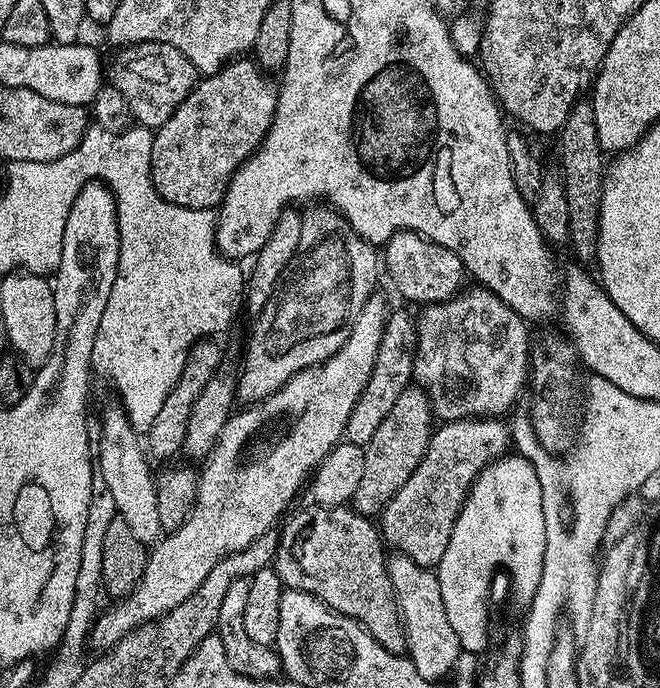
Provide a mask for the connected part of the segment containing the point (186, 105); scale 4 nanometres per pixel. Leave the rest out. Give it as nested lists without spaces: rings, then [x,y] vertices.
[[[237,58],[222,70],[197,79],[196,85],[180,103],[178,110],[170,114],[161,128],[155,129],[152,138],[152,185],[158,190],[160,197],[183,208],[215,209],[223,200],[232,175],[260,147],[270,130],[277,95],[277,81],[266,74],[252,58]]]

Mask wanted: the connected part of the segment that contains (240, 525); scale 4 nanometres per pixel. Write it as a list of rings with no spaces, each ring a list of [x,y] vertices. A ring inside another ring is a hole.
[[[373,294],[366,306],[362,306],[362,314],[358,314],[350,338],[346,338],[346,342],[329,360],[317,364],[315,368],[307,368],[294,374],[294,378],[287,380],[277,392],[270,394],[265,400],[247,405],[243,409],[245,412],[237,411],[229,418],[218,442],[212,447],[212,453],[203,461],[204,469],[199,469],[200,485],[191,516],[184,520],[182,526],[178,526],[178,530],[167,533],[149,551],[146,570],[136,589],[129,596],[117,599],[113,608],[105,607],[97,615],[90,635],[93,649],[110,650],[126,633],[149,624],[159,616],[165,616],[202,584],[206,574],[214,570],[214,566],[223,556],[230,552],[241,552],[243,548],[250,546],[250,542],[277,527],[276,519],[280,515],[283,517],[293,507],[292,499],[299,494],[303,484],[305,487],[310,474],[316,471],[322,460],[330,454],[330,450],[334,450],[334,446],[345,439],[344,431],[346,422],[350,422],[350,410],[354,410],[374,370],[378,346],[382,342],[389,315],[390,307],[388,308],[387,302],[380,294]]]

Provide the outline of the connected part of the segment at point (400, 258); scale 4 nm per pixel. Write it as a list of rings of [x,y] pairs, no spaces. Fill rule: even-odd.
[[[395,232],[382,248],[382,268],[388,271],[396,292],[409,305],[440,304],[461,291],[466,280],[464,263],[460,255],[440,248],[433,240],[427,240],[417,232]]]

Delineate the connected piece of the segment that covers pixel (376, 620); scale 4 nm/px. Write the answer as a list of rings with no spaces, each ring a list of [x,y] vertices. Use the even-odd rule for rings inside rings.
[[[351,506],[307,507],[301,512],[293,511],[287,517],[288,525],[284,529],[281,527],[278,532],[274,567],[285,589],[305,592],[318,598],[332,611],[340,612],[343,616],[358,621],[379,644],[386,646],[386,650],[399,656],[405,655],[408,647],[404,623],[400,617],[400,607],[396,605],[394,586],[390,582],[386,563],[386,545],[380,535],[379,527],[369,517],[362,515]]]

